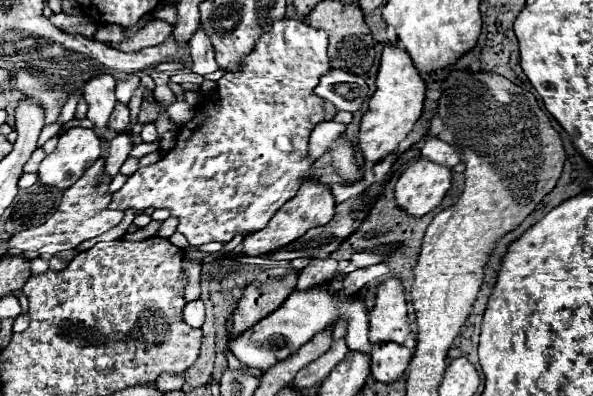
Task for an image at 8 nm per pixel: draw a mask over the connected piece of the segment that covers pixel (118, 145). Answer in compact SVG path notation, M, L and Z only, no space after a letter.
M116 135L110 141L108 151L104 153L104 173L108 175L108 179L114 179L120 173L120 167L128 159L130 149L132 145L130 145L128 135Z

